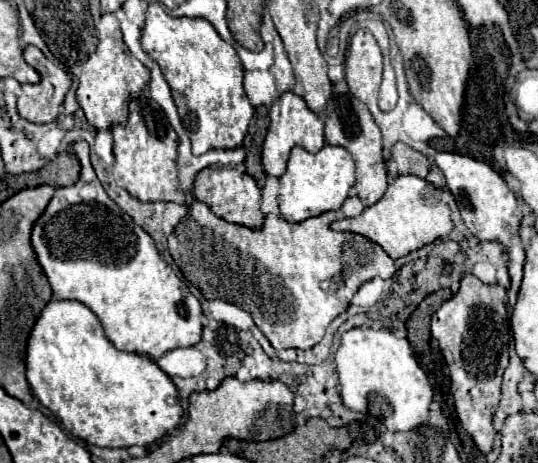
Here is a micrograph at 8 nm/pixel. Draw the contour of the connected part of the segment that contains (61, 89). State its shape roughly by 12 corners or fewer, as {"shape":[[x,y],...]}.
{"shape":[[36,46],[24,60],[40,84],[24,84],[18,114],[34,124],[56,120],[72,84]]}

